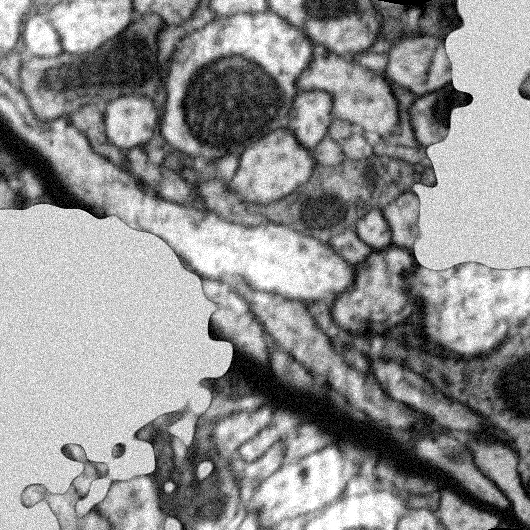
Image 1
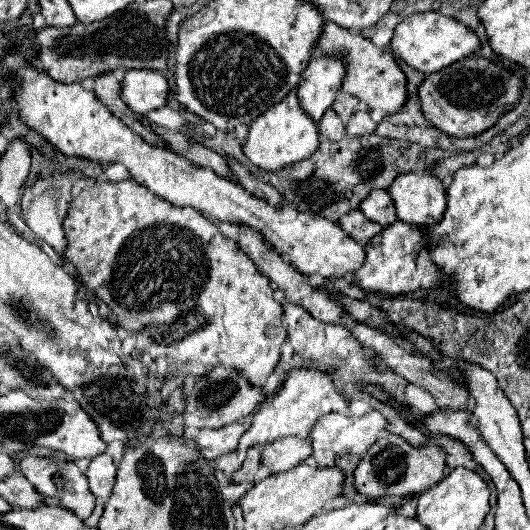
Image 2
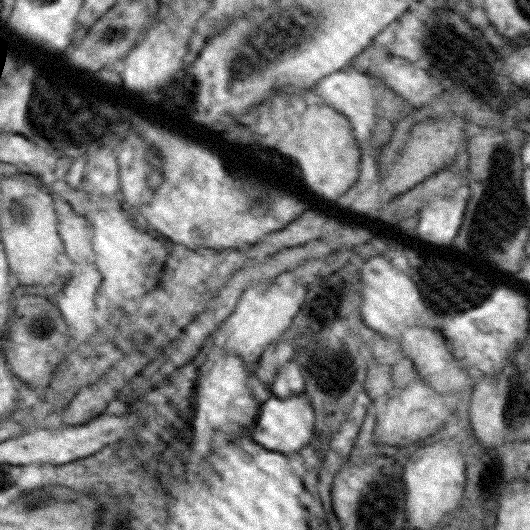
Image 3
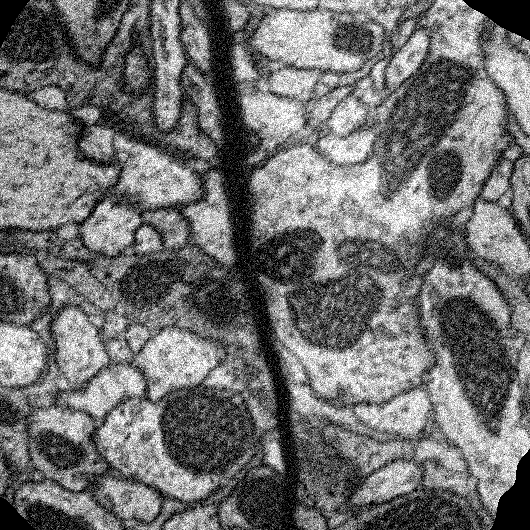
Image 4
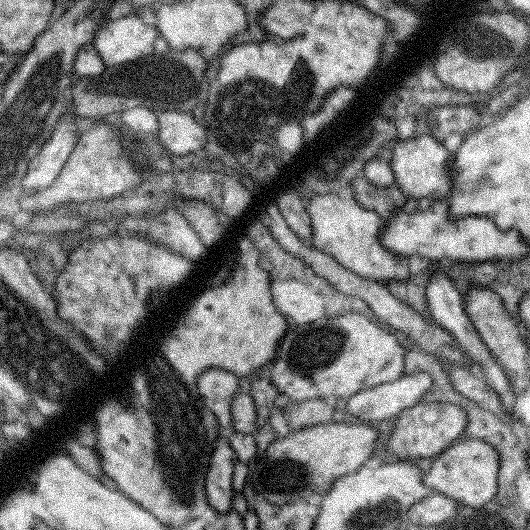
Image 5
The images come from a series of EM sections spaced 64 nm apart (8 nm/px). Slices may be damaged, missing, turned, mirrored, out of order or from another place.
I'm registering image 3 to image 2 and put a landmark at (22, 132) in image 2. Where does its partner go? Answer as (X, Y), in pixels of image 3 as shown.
(428, 90)

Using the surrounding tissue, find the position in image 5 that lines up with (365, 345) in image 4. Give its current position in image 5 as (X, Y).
(132, 307)

